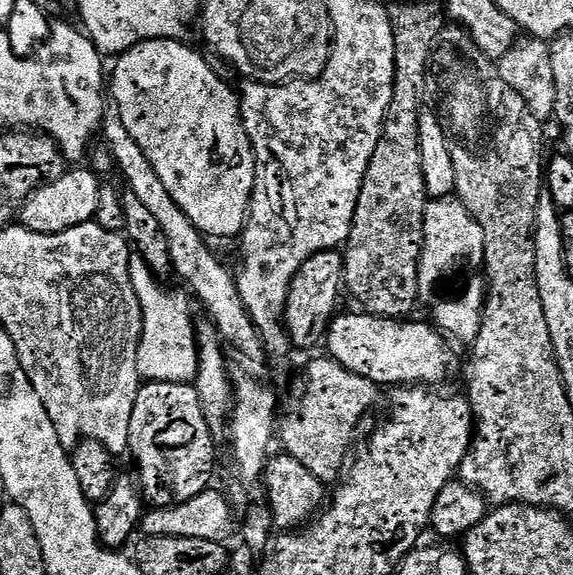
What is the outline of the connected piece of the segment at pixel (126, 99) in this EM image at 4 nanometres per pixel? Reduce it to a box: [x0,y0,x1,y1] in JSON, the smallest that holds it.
[109,38,255,239]

